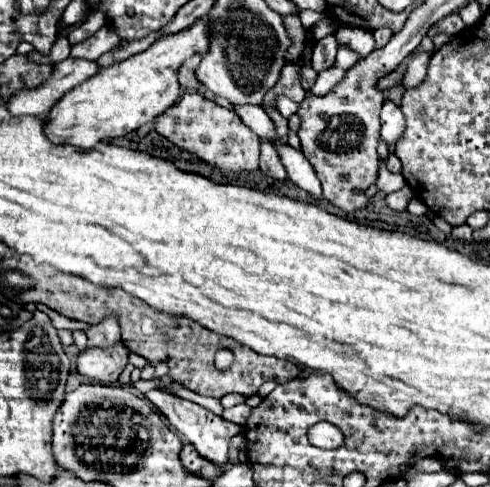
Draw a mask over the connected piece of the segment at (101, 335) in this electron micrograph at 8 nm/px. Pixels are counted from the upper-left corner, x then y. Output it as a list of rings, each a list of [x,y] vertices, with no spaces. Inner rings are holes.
[[[115,317],[103,319],[99,325],[91,327],[87,333],[89,333],[89,345],[93,347],[111,347],[113,343],[119,343],[119,337],[121,337],[119,323]]]

